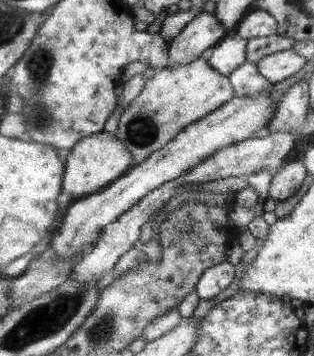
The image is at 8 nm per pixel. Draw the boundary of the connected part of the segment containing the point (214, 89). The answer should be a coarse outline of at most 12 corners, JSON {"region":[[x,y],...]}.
{"region":[[207,56],[155,72],[116,139],[142,163],[234,97]]}

